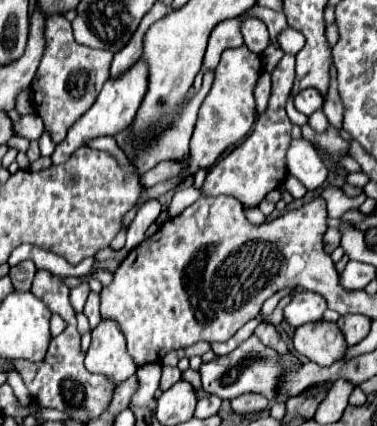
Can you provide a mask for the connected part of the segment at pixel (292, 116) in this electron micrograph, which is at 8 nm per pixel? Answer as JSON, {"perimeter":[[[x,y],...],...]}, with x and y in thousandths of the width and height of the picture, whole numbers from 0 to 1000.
{"perimeter":[[[772,223],[767,225],[767,232],[761,237],[759,263],[761,263],[767,279],[772,282],[777,291],[788,291],[793,296],[814,291],[817,275],[790,263],[782,256],[780,244],[777,244],[777,230]]]}

